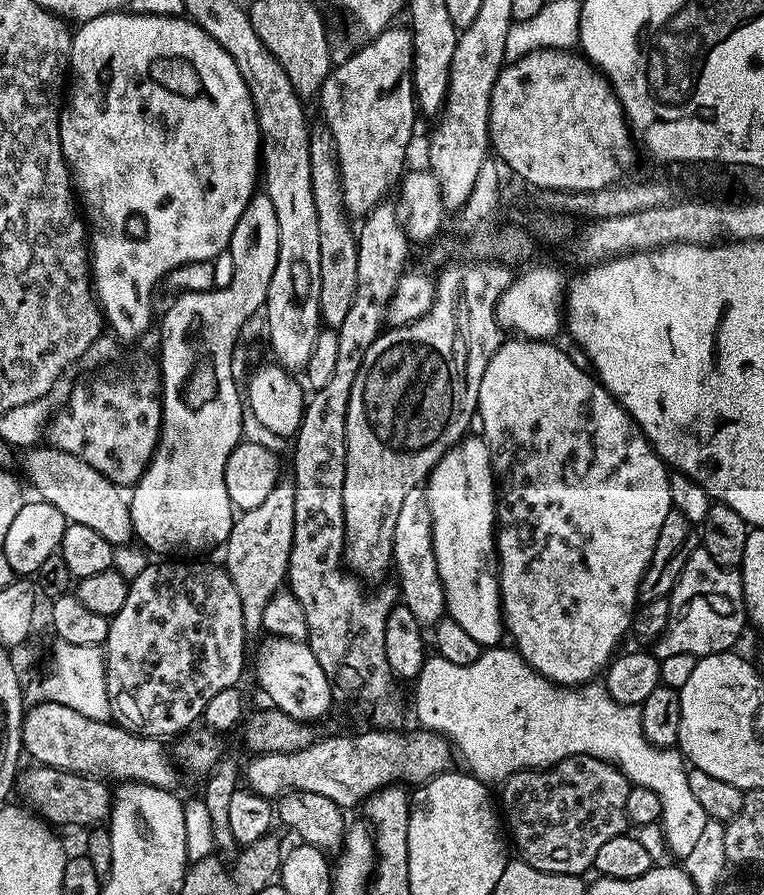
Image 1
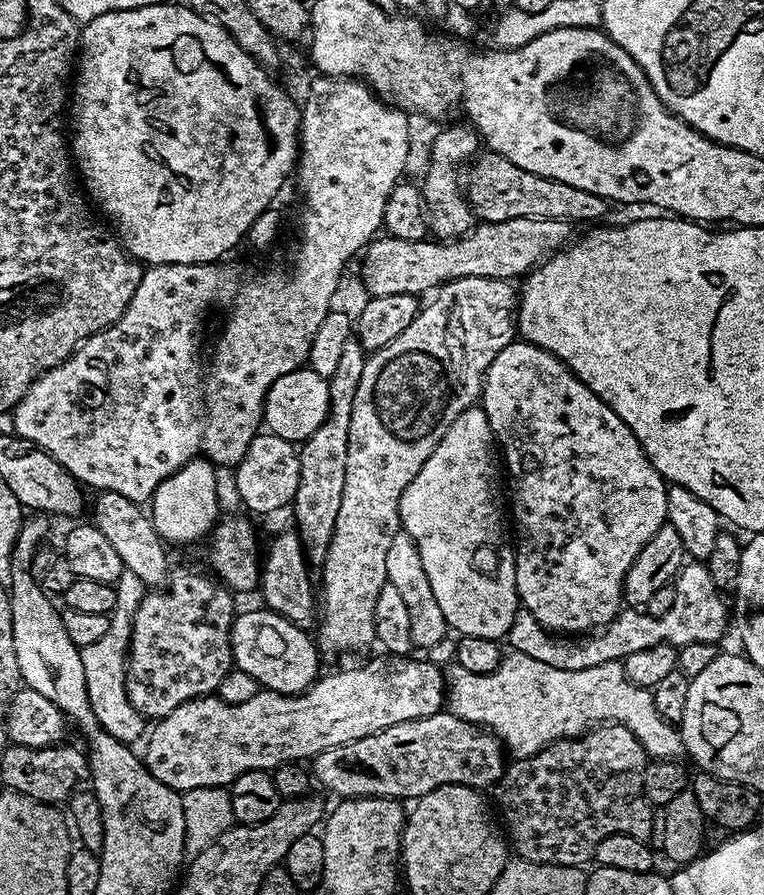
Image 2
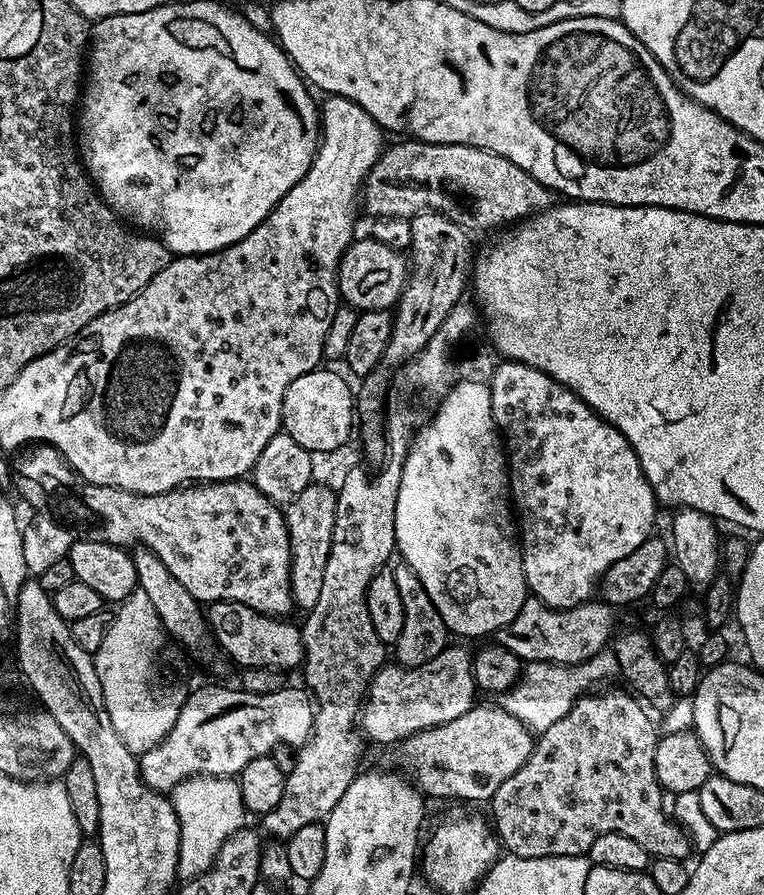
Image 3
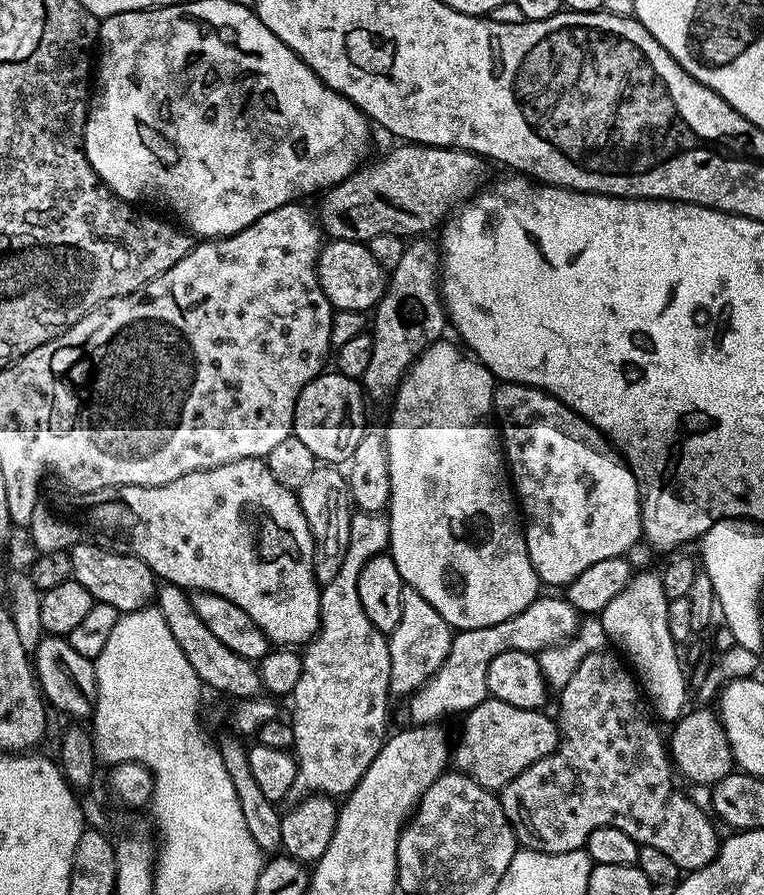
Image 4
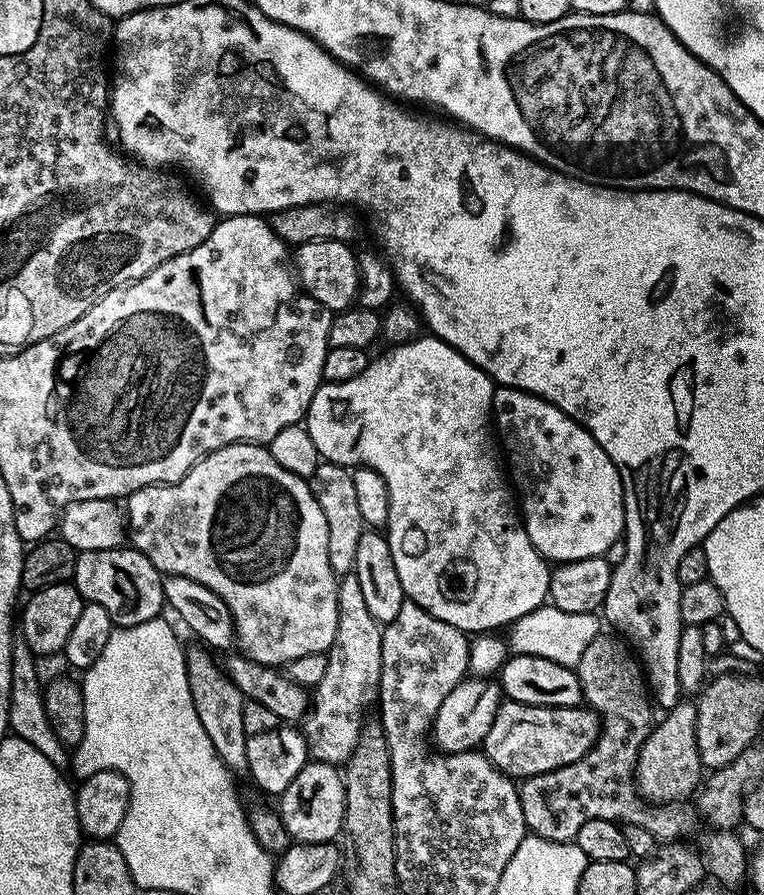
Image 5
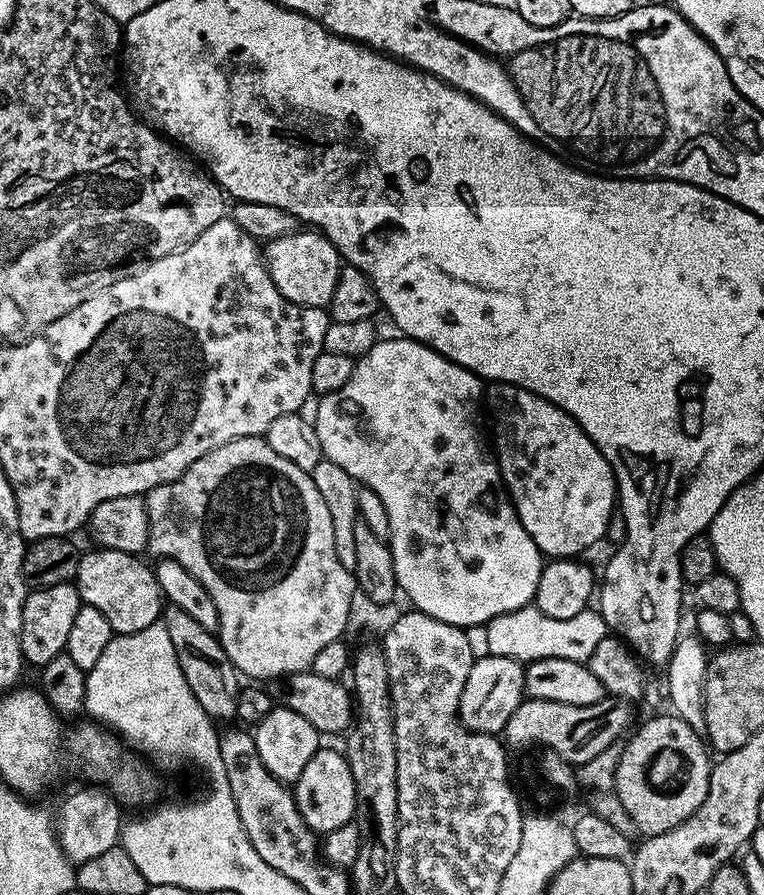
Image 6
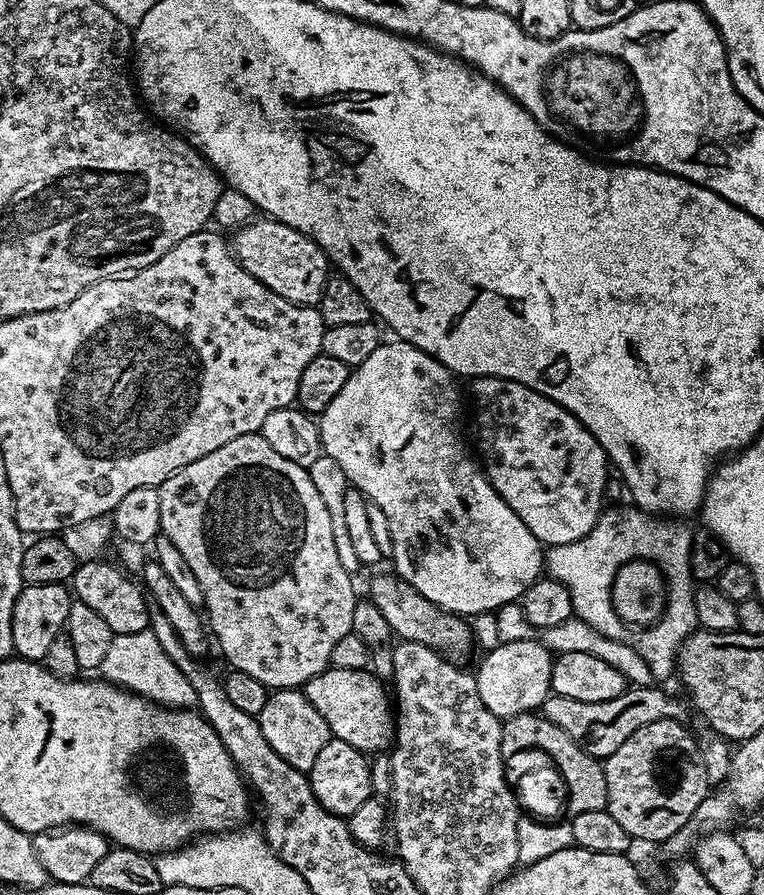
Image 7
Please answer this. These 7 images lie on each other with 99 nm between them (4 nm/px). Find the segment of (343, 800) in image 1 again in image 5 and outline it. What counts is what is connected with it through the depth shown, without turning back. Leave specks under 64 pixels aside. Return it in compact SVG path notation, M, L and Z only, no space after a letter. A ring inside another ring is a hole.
M505 699L494 714L482 751L486 759L505 776L527 778L578 762L578 758L594 746L599 733L600 716L587 706L551 708Z

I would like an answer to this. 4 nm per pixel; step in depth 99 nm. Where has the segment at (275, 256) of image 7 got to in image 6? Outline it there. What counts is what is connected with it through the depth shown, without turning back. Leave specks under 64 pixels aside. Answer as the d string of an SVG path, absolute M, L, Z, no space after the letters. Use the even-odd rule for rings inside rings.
M298 230L286 238L269 240L262 255L270 278L274 278L274 286L278 286L287 300L303 308L327 309L331 305L334 288L338 286L342 257L319 230Z

